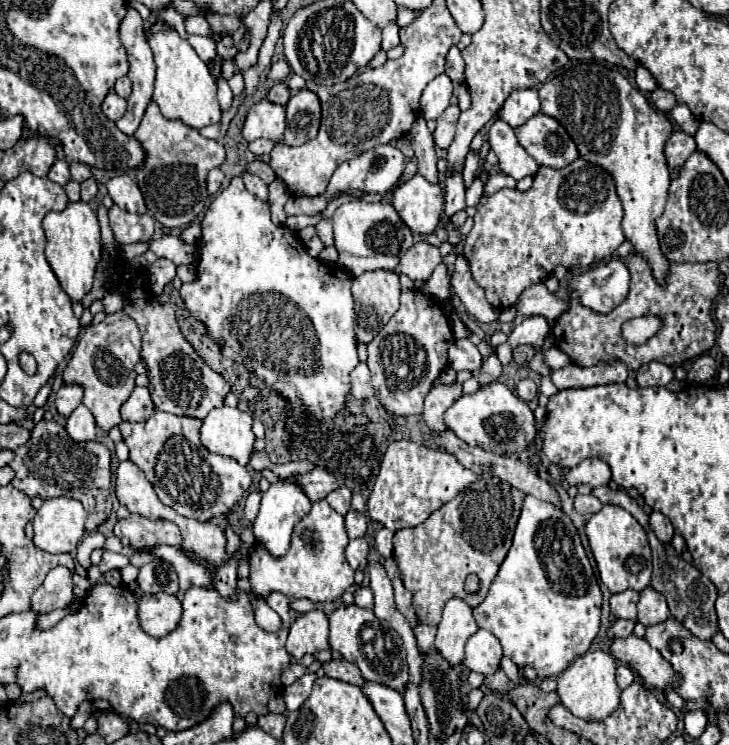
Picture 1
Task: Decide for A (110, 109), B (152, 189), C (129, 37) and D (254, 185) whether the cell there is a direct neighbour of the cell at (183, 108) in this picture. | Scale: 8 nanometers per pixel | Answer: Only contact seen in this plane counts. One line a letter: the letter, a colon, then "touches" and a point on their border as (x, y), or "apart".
A: apart
B: touches (171, 119)
C: touches (155, 67)
D: apart

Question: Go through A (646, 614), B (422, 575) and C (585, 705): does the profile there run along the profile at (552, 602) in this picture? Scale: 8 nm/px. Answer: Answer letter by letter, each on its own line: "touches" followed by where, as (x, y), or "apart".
A: apart
B: touches (507, 552)
C: touches (571, 661)

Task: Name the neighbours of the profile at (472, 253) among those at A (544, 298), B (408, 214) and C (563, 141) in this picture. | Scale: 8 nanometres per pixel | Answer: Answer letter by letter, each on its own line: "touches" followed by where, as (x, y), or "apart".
A: touches (526, 288)
B: apart
C: touches (559, 168)

